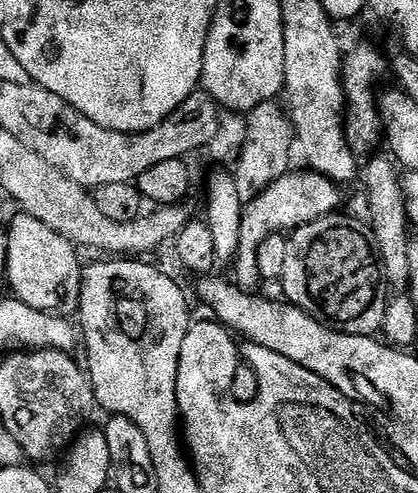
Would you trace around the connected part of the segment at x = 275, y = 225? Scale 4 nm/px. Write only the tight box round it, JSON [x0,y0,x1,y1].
[231,171,342,291]

